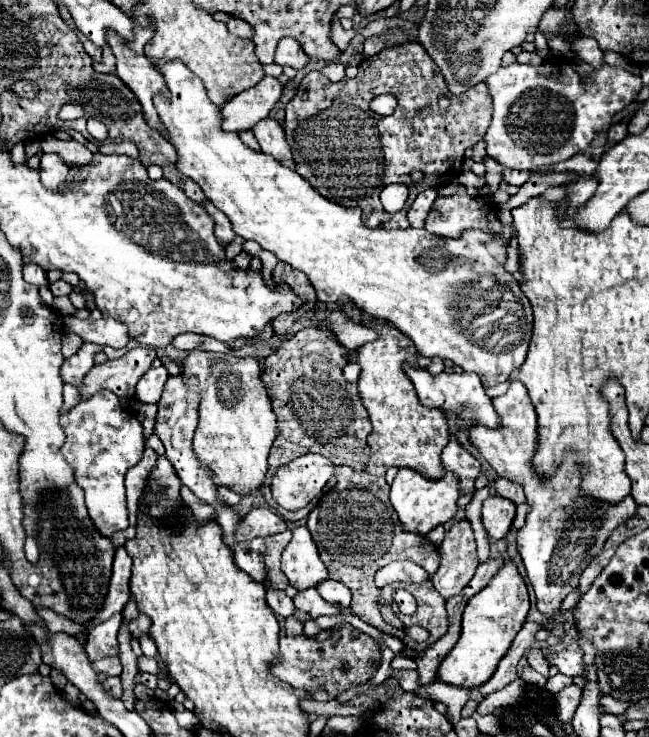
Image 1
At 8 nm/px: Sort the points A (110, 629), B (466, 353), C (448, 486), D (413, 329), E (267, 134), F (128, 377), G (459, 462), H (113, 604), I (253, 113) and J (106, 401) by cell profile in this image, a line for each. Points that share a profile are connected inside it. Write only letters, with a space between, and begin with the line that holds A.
A
B D
C
E
F
G
H
I
J

